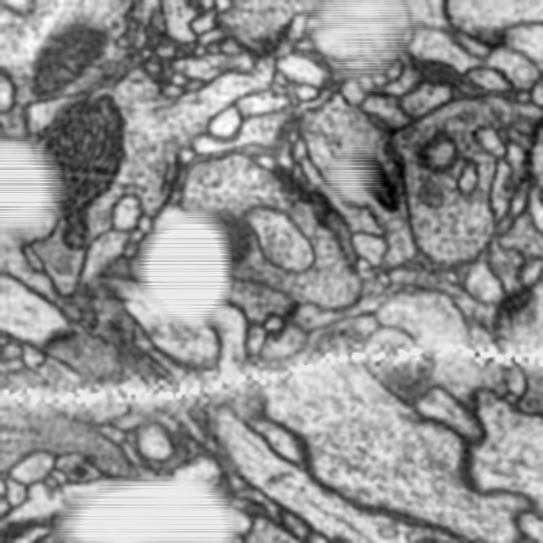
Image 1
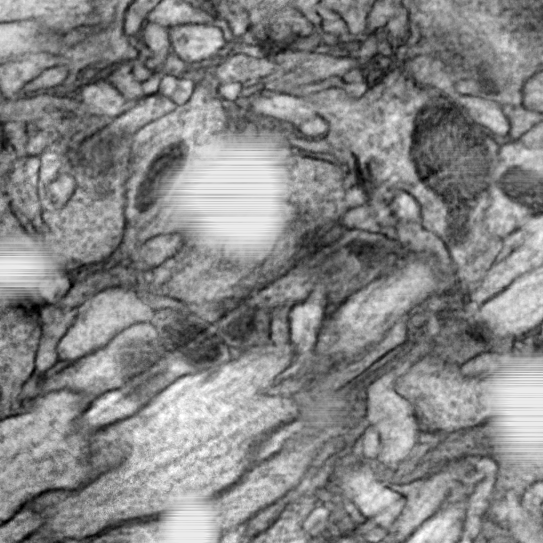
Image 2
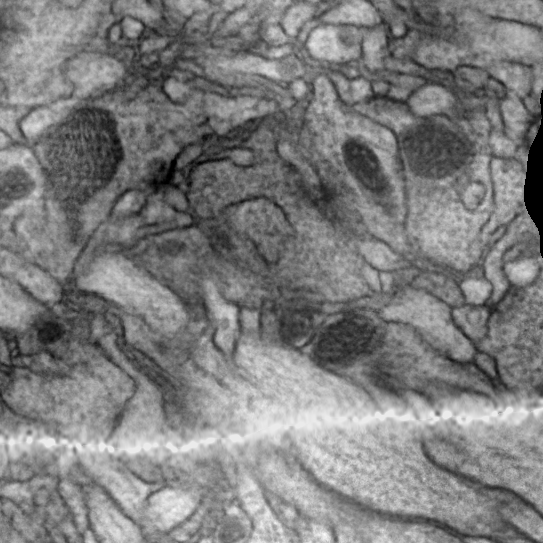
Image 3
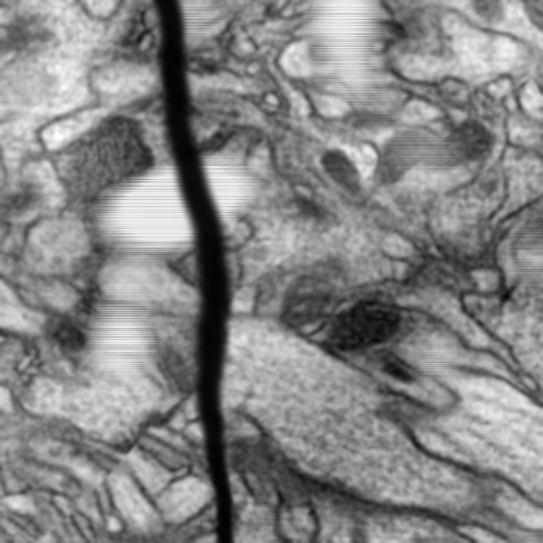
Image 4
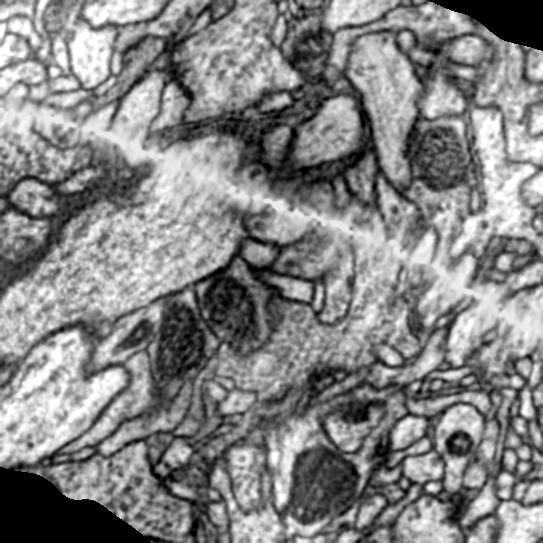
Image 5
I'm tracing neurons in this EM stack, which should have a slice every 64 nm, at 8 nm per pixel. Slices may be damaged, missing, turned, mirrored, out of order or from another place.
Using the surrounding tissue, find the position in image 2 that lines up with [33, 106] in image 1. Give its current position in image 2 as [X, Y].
[501, 105]

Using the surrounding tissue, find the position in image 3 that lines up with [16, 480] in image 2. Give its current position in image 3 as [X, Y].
[538, 479]

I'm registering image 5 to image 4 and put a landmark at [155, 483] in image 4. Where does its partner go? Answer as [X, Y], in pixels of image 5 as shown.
[116, 39]

